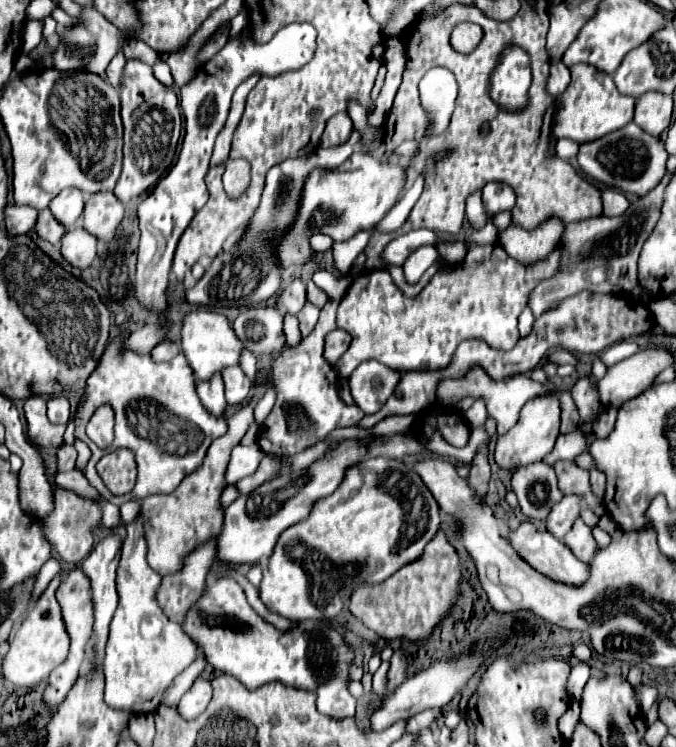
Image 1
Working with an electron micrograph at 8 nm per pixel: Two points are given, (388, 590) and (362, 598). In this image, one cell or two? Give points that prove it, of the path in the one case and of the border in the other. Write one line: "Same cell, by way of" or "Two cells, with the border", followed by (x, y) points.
Same cell, by way of (375, 599)

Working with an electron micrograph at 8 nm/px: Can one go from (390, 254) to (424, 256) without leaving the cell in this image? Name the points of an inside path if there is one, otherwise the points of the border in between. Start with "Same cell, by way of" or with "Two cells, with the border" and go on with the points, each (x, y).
Two cells, with the border (402, 266), (406, 259), (408, 258), (408, 256), (416, 249), (423, 246), (434, 246), (437, 248)

